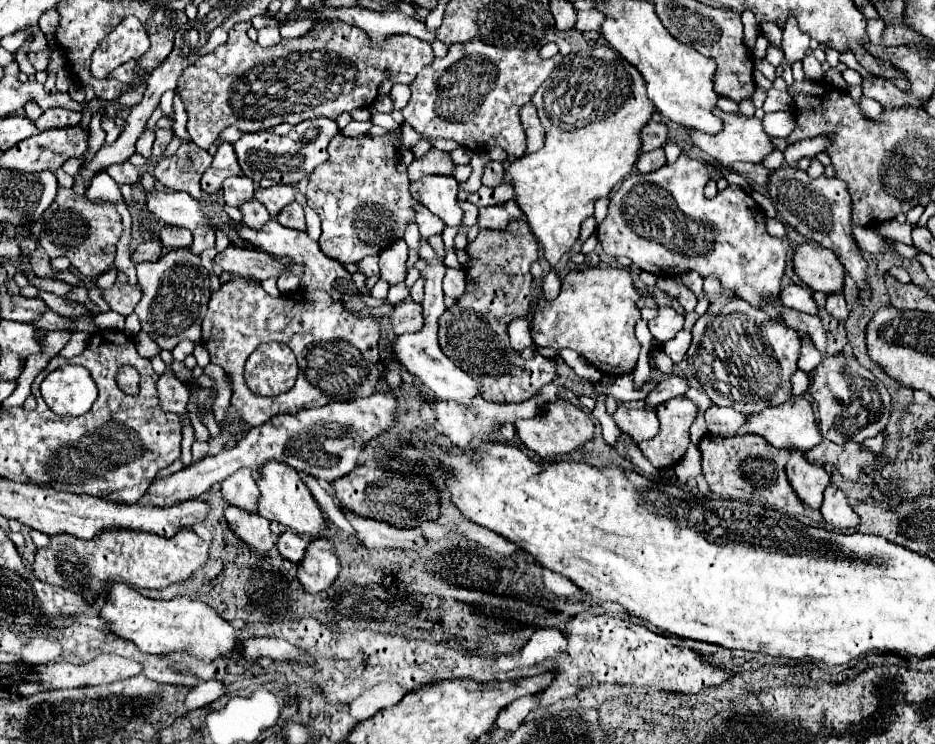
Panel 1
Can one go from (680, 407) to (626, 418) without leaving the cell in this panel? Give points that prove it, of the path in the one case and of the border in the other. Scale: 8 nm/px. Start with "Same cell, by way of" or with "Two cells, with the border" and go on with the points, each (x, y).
Two cells, with the border (637, 444), (641, 443), (642, 441), (647, 441), (651, 438), (658, 436), (658, 433), (661, 429), (661, 425), (656, 410)

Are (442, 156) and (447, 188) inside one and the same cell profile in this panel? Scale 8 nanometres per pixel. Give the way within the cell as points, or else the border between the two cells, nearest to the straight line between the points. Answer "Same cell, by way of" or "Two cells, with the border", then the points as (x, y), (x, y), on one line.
Two cells, with the border (411, 182), (419, 181), (422, 177), (427, 177), (430, 175), (453, 176)

